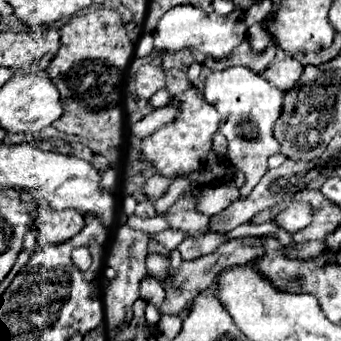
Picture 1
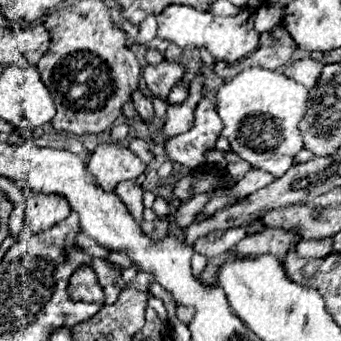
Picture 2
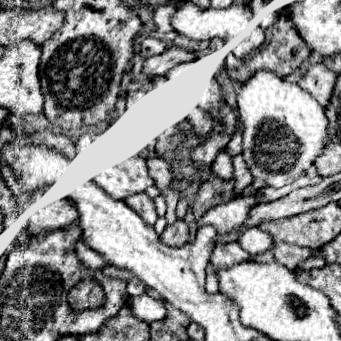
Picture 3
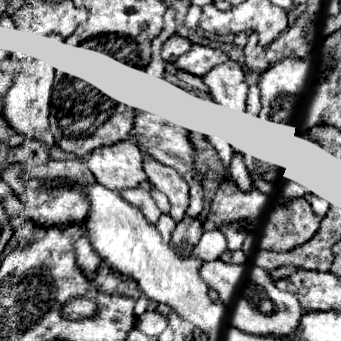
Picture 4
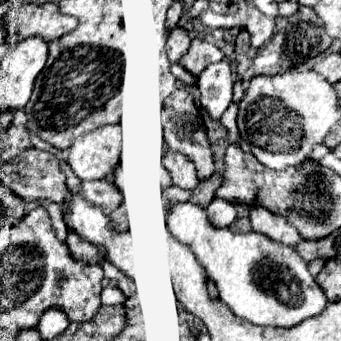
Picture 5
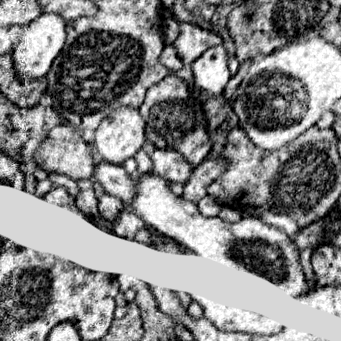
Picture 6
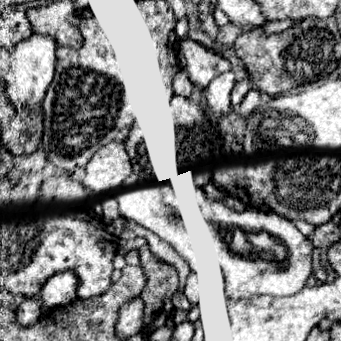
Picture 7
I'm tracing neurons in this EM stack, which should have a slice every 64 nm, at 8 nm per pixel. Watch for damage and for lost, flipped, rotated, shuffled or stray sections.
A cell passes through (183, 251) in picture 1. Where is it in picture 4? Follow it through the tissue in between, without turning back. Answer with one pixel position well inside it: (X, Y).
(232, 257)

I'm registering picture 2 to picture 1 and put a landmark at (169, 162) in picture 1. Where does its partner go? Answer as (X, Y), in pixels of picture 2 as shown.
(182, 166)

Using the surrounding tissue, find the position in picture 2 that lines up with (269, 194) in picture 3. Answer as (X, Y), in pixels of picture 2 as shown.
(269, 177)

